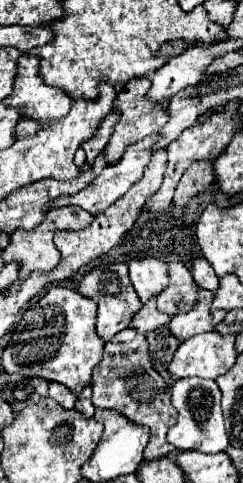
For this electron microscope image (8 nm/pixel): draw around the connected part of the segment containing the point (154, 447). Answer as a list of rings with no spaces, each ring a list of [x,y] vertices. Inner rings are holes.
[[[125,328],[105,344],[103,360],[93,370],[91,388],[93,388],[91,400],[97,408],[117,410],[123,416],[127,416],[131,422],[145,424],[151,428],[151,438],[145,448],[145,460],[157,460],[173,452],[173,446],[169,446],[165,436],[167,436],[167,430],[175,424],[177,412],[171,406],[169,384],[153,368],[153,362],[147,350],[147,340],[143,334],[139,334],[137,330]]]

